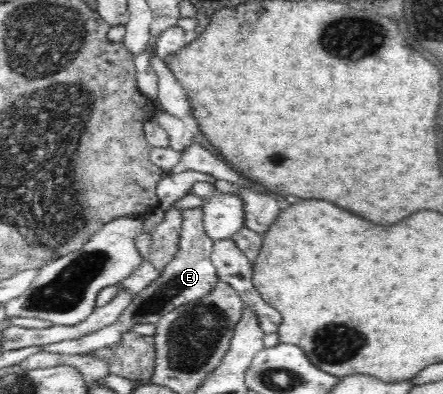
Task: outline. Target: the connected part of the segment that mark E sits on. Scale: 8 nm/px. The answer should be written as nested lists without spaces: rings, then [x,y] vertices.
[[[194,208],[184,211],[180,238],[178,240],[177,253],[160,270],[159,277],[143,291],[132,297],[131,303],[127,305],[125,311],[121,313],[113,324],[103,326],[103,329],[79,337],[79,339],[68,339],[65,342],[45,346],[44,352],[63,354],[67,358],[87,357],[87,354],[90,352],[117,346],[122,341],[121,337],[125,333],[131,332],[133,325],[149,323],[152,320],[157,321],[165,313],[173,311],[173,308],[198,300],[205,294],[208,294],[217,283],[218,277],[216,267],[210,258],[214,241],[206,234],[203,227],[203,209]]]

